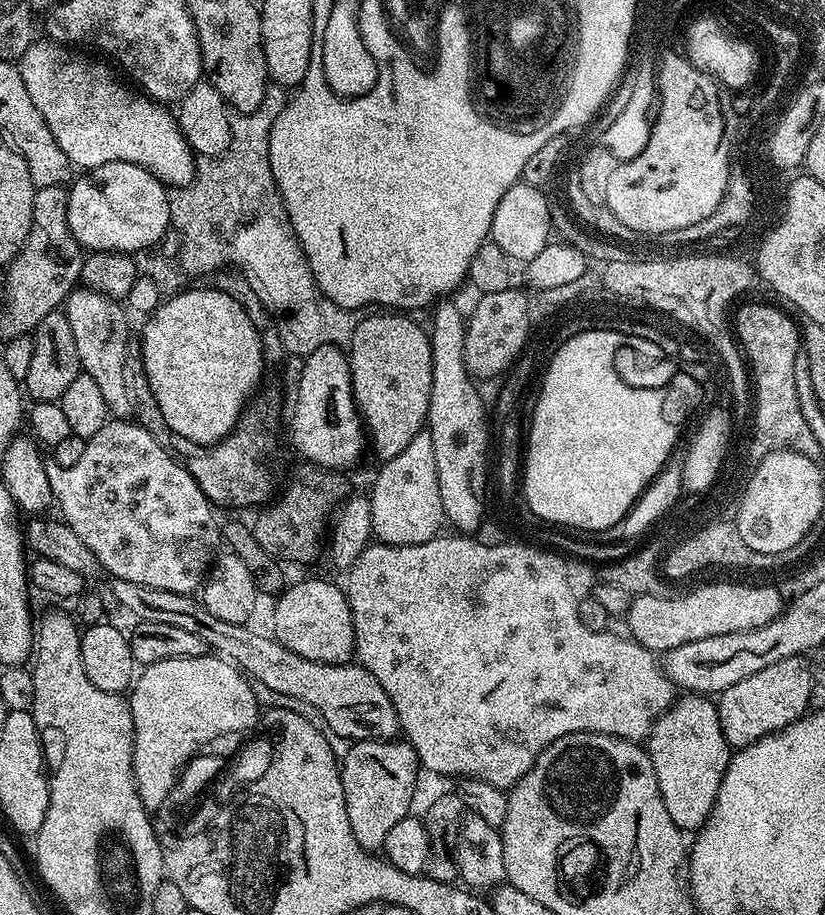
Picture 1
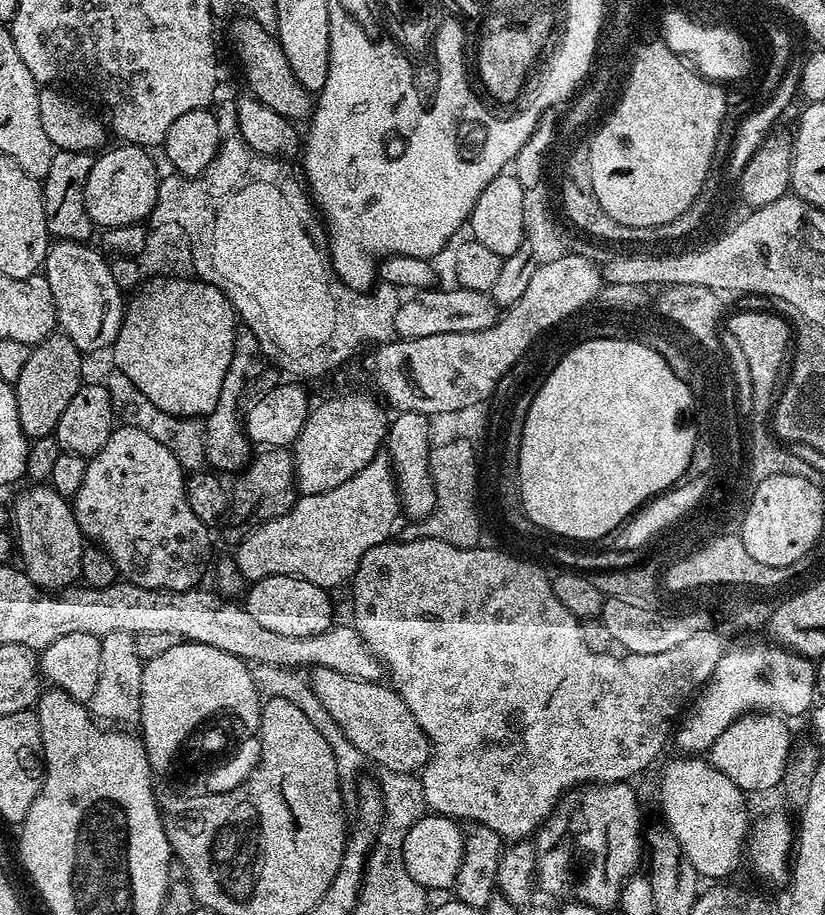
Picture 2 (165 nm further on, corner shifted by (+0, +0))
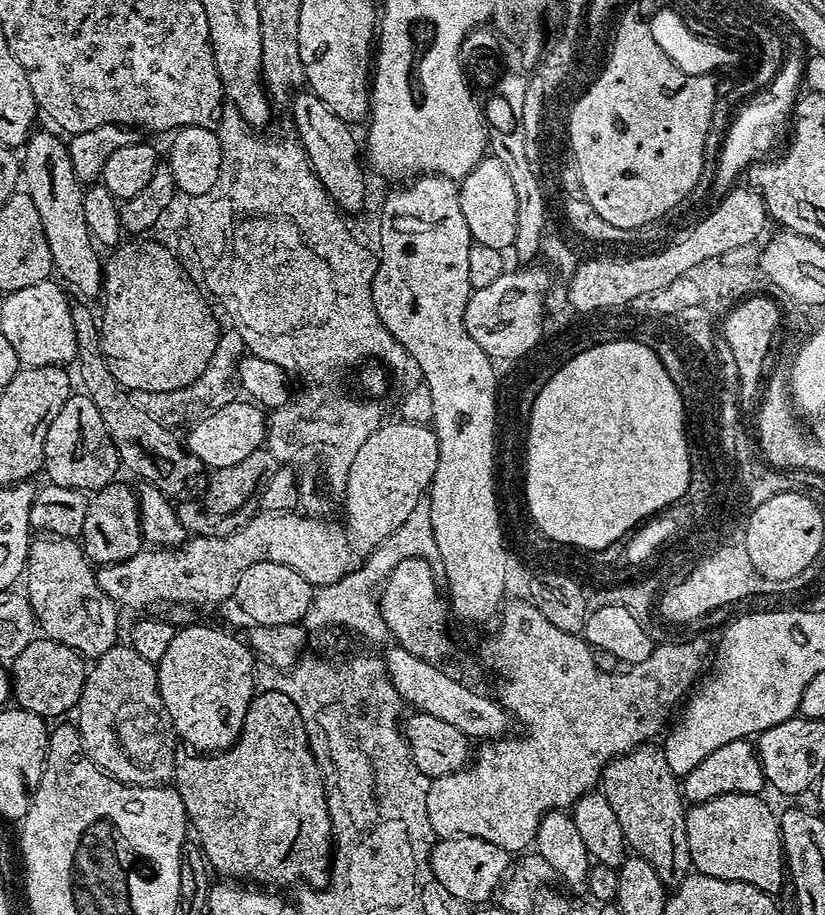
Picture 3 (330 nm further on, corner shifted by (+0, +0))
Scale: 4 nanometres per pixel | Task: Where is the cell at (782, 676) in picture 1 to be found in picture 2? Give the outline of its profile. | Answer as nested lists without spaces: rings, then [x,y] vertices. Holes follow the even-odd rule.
[[[750,712],[746,716],[739,716],[730,726],[726,726],[726,730],[722,730],[722,734],[718,734],[718,742],[714,742],[710,749],[712,765],[722,770],[722,774],[726,774],[726,778],[730,778],[730,782],[734,782],[734,786],[738,786],[745,794],[779,789],[783,782],[783,771],[786,770],[788,752],[794,743],[794,736],[788,733],[784,724],[787,723],[781,717],[770,712]]]

